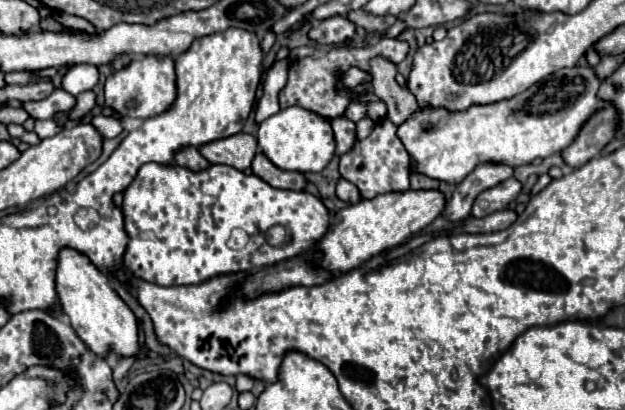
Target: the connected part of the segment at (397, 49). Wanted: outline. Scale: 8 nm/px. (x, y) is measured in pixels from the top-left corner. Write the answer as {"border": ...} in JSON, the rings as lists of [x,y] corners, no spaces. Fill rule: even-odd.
{"border":[[[382,38],[376,44],[368,46],[368,48],[356,48],[356,46],[334,46],[324,58],[302,58],[302,60],[294,60],[294,64],[290,66],[290,76],[288,76],[288,84],[284,86],[284,90],[280,92],[280,108],[290,108],[290,106],[300,106],[306,108],[322,118],[338,118],[346,106],[350,104],[352,96],[344,96],[336,92],[336,84],[340,80],[340,74],[344,70],[348,70],[348,66],[358,66],[362,70],[370,70],[368,60],[372,56],[386,56],[392,62],[400,64],[406,54],[408,54],[410,46],[406,40],[400,38]]]}

